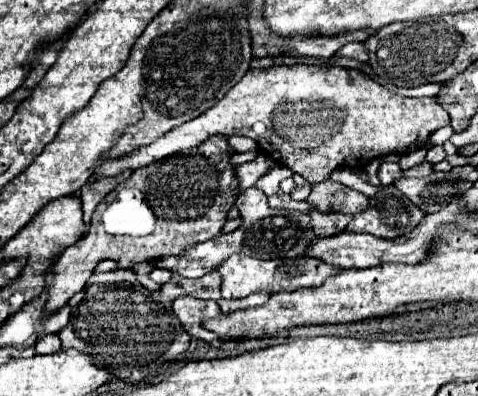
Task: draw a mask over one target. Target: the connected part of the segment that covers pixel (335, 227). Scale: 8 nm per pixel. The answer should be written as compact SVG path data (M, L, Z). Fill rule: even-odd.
M315 210L309 212L309 218L311 218L311 224L313 224L313 230L317 232L317 236L325 234L339 234L345 230L345 226L351 222L351 216L347 214L319 214Z

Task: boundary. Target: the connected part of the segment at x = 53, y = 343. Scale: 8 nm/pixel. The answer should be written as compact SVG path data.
M47 334L43 338L37 340L35 344L35 350L37 354L55 354L61 350L61 342L59 342L59 336L57 334Z

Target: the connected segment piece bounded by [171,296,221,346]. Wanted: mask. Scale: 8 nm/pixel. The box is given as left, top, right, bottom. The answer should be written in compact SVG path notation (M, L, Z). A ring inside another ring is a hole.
M181 296L177 300L173 300L173 312L179 318L181 326L185 328L185 332L193 338L201 338L207 340L213 346L219 346L221 340L211 340L211 332L201 328L201 320L203 318L215 318L219 316L219 306L215 300L199 300L199 298L191 298L191 296Z

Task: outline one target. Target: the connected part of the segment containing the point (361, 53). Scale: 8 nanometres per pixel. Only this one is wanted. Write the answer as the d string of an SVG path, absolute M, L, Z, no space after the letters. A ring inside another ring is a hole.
M351 42L346 44L336 55L339 57L356 59L360 62L367 62L369 59L367 49L361 42Z

